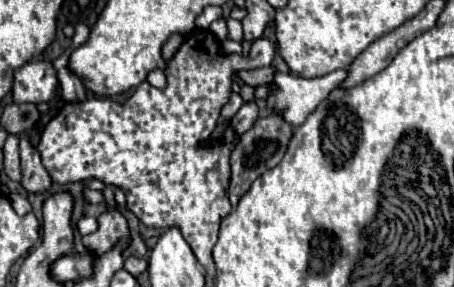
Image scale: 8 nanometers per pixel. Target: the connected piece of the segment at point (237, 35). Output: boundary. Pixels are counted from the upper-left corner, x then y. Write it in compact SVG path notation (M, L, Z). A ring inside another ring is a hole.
M228 18L228 38L230 40L238 40L242 42L244 40L244 32L242 32L242 22L240 20L234 20L234 18Z

